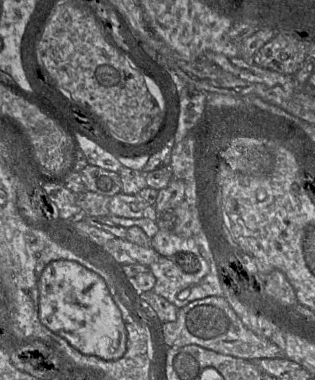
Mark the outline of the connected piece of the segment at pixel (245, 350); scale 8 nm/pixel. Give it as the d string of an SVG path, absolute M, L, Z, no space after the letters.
M210 296L195 300L178 310L176 321L162 323L167 347L197 345L243 360L285 358L284 352L270 339L247 329L223 297Z

